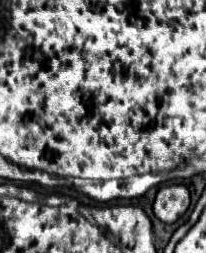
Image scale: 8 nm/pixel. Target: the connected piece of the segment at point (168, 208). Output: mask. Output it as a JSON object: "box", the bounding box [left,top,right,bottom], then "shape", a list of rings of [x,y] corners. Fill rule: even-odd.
{"box":[153,185,189,223],"shape":[[[165,185],[157,191],[153,213],[163,223],[175,223],[189,209],[189,189],[185,185]]]}

